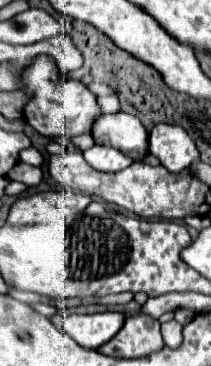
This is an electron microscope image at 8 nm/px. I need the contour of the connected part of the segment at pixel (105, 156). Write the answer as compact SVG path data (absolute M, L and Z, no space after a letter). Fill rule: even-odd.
M94 144L92 148L84 150L84 158L94 170L100 170L100 172L120 172L134 162L124 152L108 146L100 146L100 144Z

